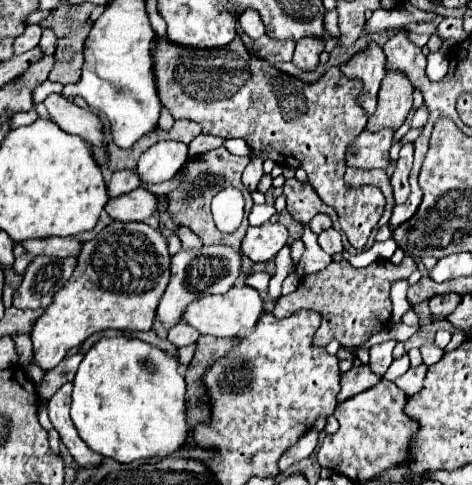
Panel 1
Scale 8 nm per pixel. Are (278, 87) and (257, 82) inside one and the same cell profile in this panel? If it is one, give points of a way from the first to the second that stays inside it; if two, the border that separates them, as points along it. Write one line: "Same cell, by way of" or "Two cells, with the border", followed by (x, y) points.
Same cell, by way of (268, 80)

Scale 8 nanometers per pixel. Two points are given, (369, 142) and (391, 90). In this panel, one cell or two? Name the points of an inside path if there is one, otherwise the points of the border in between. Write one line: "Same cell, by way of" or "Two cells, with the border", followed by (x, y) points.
Two cells, with the border (367, 128), (372, 133), (377, 133), (378, 131), (381, 131), (385, 128), (393, 129), (395, 132)

